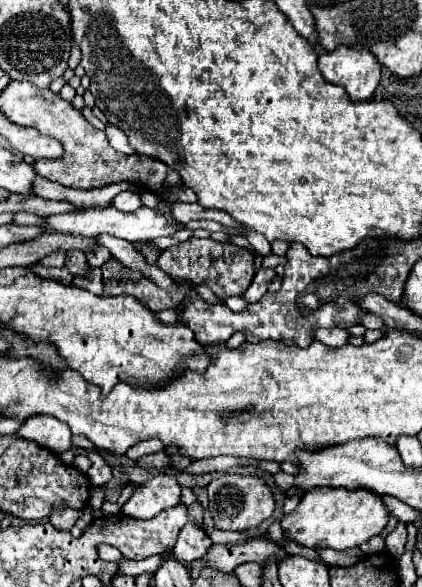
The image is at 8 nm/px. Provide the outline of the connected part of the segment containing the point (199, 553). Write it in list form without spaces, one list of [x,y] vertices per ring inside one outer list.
[[[186,525],[180,531],[172,551],[178,561],[196,561],[204,557],[210,551],[210,547],[212,547],[212,539],[204,533],[204,529],[196,525]]]

